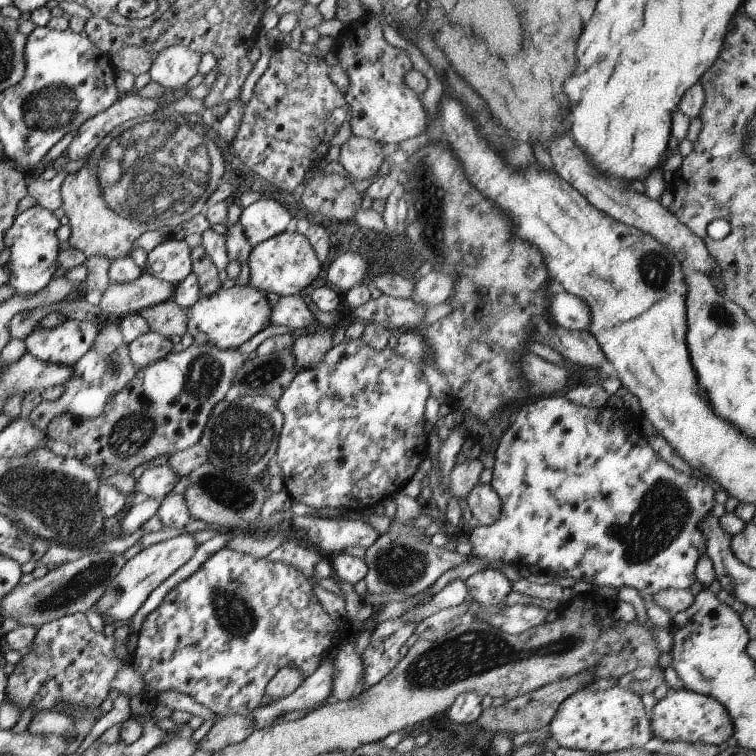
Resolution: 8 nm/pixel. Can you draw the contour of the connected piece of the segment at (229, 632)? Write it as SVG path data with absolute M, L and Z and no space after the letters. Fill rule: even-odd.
M225 548L211 554L211 556L200 564L193 574L176 584L163 597L159 605L144 617L141 623L130 665L139 674L139 678L143 678L145 695L148 692L155 692L157 694L157 692L171 692L173 690L173 692L179 692L179 694L189 696L191 700L194 700L197 704L203 706L203 708L211 710L213 714L217 714L219 717L233 715L247 716L259 705L261 696L264 694L265 686L267 686L272 676L280 668L283 668L283 666L293 666L293 668L297 668L301 672L301 676L307 678L320 665L321 654L335 643L337 625L342 625L333 622L329 618L327 612L323 610L319 600L315 597L311 589L310 582L303 574L285 563L271 561L267 558L253 558L248 554L233 552Z

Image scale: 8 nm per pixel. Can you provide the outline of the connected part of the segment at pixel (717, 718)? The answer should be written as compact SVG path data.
M681 686L667 692L662 700L651 710L649 719L652 736L662 741L683 741L687 743L705 743L719 746L733 736L733 725L727 711L715 700Z

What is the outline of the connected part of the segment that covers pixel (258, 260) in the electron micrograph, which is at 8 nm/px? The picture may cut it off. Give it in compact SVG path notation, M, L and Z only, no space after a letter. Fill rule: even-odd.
M281 231L256 244L248 254L248 284L261 292L273 292L277 296L299 295L321 272L321 263L309 241L301 233Z

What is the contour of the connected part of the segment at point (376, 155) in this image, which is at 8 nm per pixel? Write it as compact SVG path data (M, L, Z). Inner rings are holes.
M352 135L340 146L337 162L343 168L341 173L347 174L356 184L358 180L369 180L377 174L382 160L380 144Z

